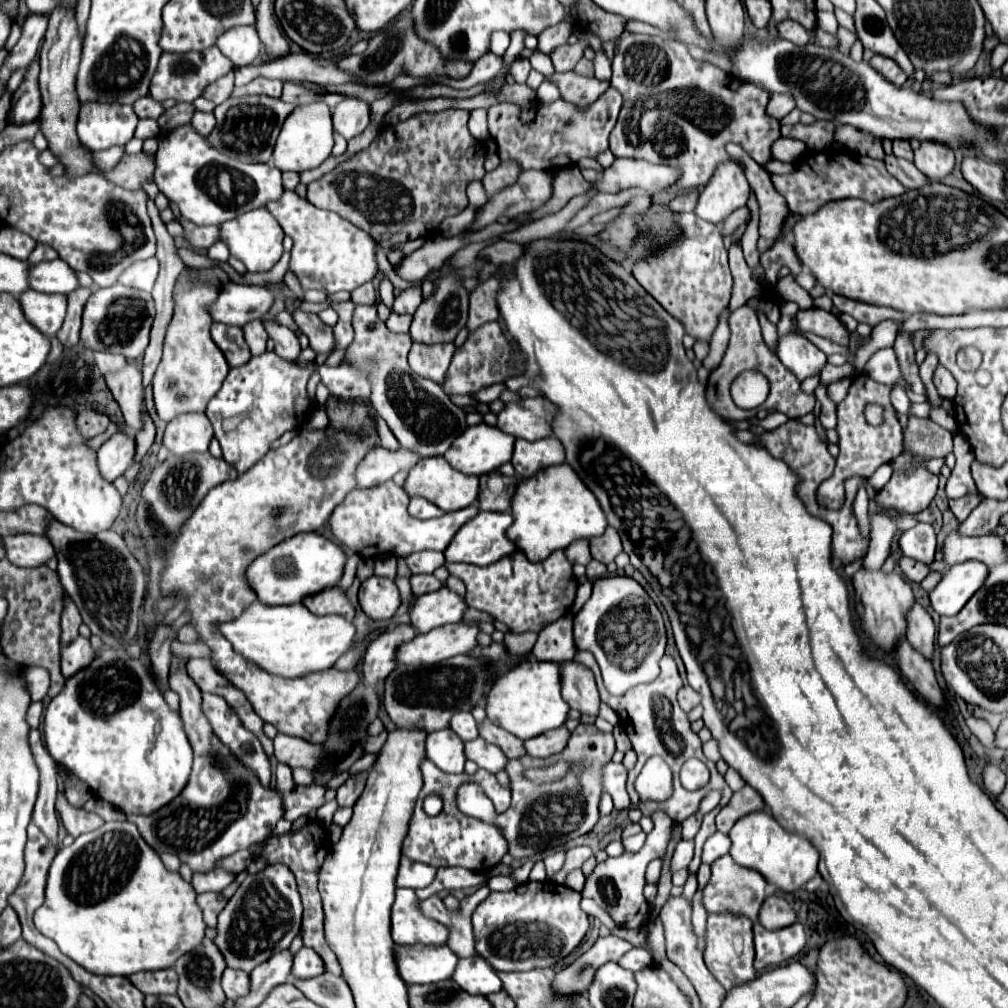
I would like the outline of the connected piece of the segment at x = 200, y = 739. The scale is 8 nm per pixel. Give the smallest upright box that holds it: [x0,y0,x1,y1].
[127,657,283,873]

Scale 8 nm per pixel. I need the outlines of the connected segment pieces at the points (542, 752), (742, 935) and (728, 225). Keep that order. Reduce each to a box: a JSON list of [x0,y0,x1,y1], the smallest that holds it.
[[523,727,569,757],[705,915,757,991],[721,207,749,237]]

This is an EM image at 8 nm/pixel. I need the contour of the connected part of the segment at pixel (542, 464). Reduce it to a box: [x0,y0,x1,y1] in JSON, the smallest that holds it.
[513,437,565,479]

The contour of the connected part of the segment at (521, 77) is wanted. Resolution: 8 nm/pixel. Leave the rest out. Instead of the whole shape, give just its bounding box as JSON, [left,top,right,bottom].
[511,57,531,83]

